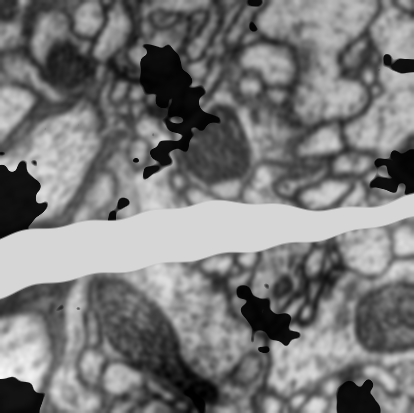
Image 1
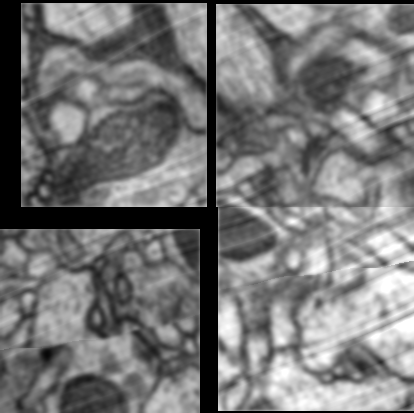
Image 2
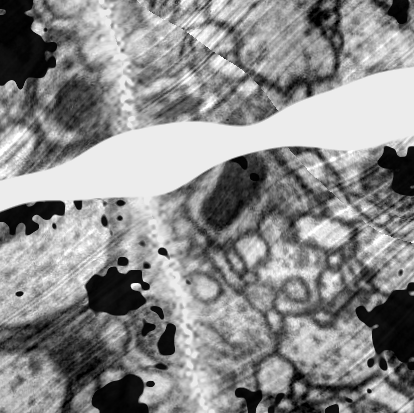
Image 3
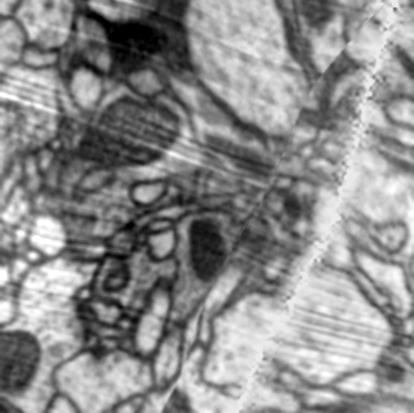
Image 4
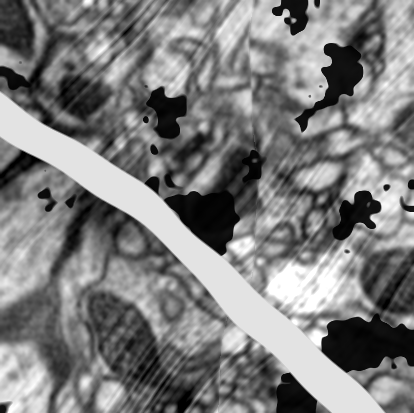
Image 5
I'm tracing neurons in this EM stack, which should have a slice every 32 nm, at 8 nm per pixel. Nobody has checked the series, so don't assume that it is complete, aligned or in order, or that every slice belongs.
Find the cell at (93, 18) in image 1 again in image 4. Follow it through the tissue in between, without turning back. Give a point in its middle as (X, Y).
(403, 110)

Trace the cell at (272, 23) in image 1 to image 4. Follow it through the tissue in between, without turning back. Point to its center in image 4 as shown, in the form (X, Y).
(311, 321)

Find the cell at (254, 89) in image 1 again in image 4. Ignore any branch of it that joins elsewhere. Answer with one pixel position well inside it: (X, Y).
(274, 264)

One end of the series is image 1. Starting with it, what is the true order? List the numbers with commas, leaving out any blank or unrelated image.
1, 2, 5, 3, 4

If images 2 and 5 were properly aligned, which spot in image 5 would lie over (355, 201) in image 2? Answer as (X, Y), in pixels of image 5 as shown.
(189, 62)

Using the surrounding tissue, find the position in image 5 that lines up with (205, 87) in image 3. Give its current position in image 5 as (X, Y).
(213, 126)

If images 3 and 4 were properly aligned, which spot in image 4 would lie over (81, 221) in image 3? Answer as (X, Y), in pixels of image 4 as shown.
(285, 112)

